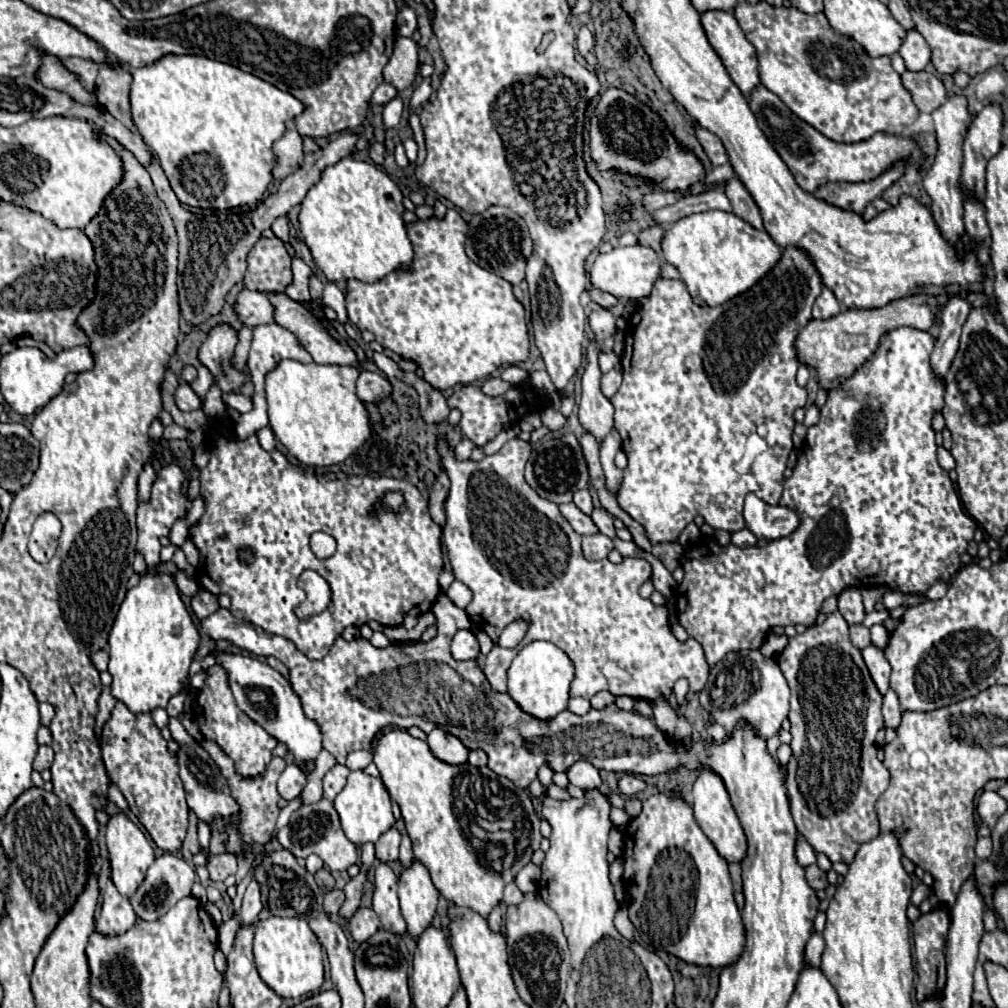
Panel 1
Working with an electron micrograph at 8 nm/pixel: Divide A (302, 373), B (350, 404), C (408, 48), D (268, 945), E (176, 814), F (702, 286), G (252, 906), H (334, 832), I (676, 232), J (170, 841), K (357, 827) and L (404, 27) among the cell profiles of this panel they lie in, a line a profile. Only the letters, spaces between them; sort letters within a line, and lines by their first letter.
A B
C
D
E J
F I
G
H
K
L

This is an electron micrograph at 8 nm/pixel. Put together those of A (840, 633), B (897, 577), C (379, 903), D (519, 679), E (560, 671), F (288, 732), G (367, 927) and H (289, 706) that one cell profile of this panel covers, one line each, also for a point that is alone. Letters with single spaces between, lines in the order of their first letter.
A
B
C
D E
F H
G

